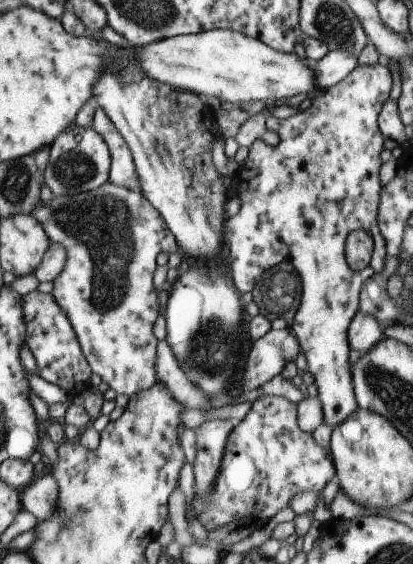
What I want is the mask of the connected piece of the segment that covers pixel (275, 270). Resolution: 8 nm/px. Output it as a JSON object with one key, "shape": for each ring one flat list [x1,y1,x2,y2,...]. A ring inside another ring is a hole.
{"shape":[[282,262,263,271,256,280,254,302,269,322,284,319,288,325,300,309,302,299,300,277,291,263]]}

